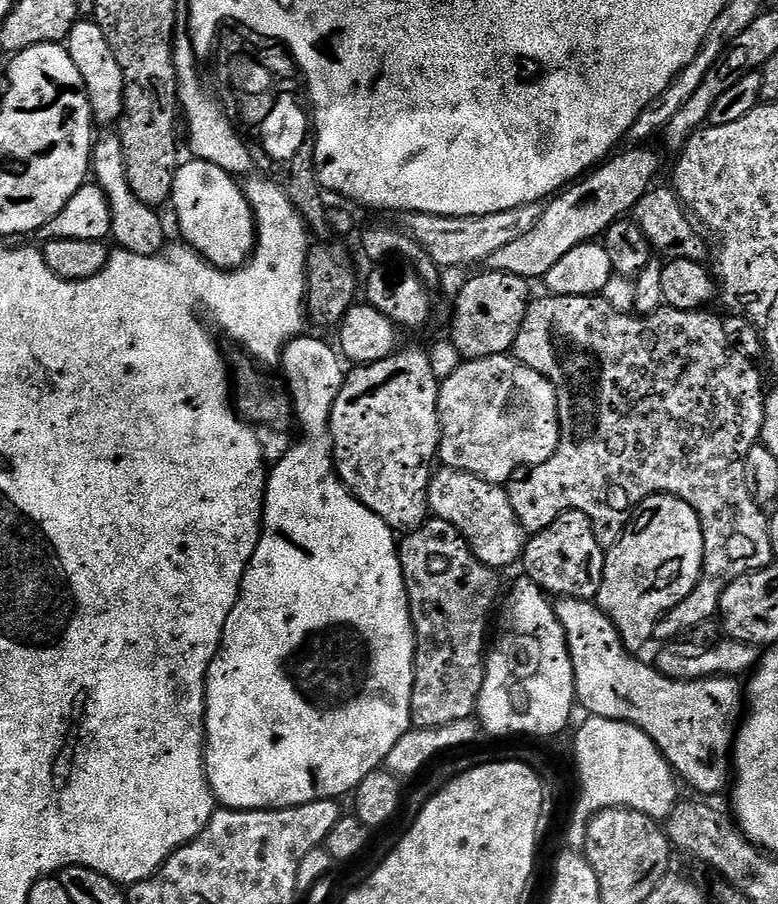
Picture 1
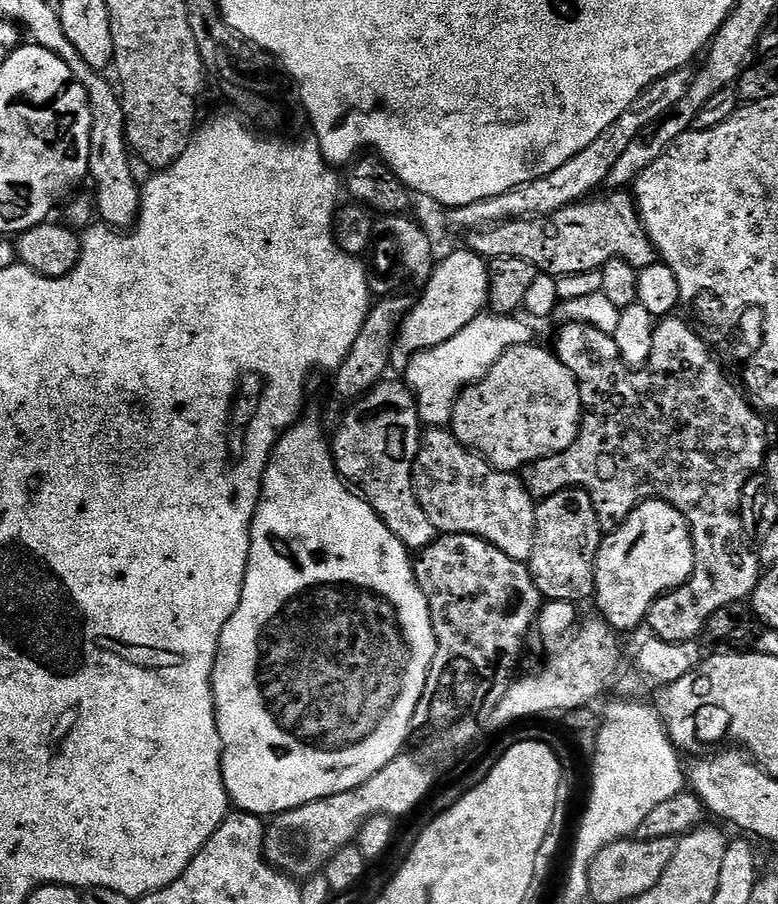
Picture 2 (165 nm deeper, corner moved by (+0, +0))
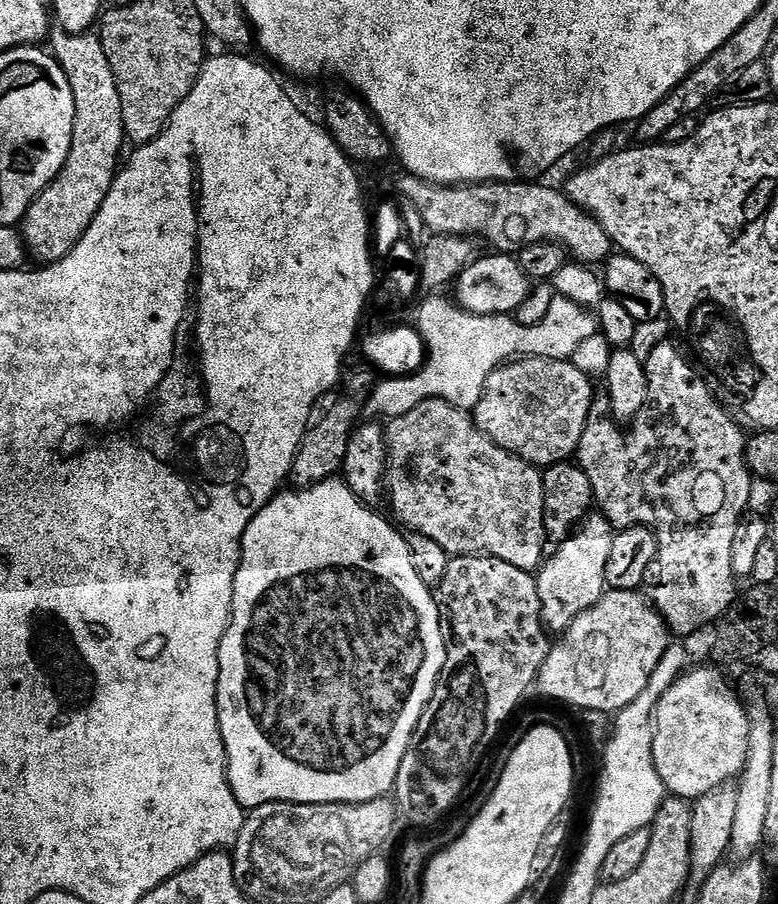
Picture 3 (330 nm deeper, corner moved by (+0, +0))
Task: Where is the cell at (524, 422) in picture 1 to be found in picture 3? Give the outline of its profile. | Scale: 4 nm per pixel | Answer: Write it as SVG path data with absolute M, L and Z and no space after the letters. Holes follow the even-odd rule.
M537 356L517 358L490 374L482 398L474 409L476 425L502 450L522 458L528 464L547 466L567 461L580 445L588 415L592 409L593 381L567 360L543 360Z

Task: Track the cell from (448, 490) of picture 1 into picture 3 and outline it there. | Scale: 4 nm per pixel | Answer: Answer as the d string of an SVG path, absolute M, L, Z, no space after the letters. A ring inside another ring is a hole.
M427 400L410 414L402 414L398 418L388 420L386 424L388 438L388 471L386 473L386 496L392 499L392 512L405 524L409 533L430 538L430 542L438 542L442 550L446 550L449 557L453 556L497 556L502 562L510 562L510 566L518 566L518 570L535 573L546 559L544 552L544 478L541 469L534 464L528 464L522 458L502 450L476 425L475 419L465 409L455 408L445 400Z

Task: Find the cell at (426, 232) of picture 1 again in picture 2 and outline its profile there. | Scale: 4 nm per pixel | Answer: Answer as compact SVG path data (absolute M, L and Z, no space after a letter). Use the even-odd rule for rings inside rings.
M691 67L679 68L677 72L671 72L663 76L661 80L654 81L637 98L634 106L630 106L630 110L626 110L626 114L622 114L622 118L618 118L618 122L614 122L614 126L610 126L605 132L598 134L598 138L594 138L594 142L590 142L590 146L586 146L586 150L574 154L574 158L570 158L570 162L558 166L558 170L554 170L554 174L546 174L546 178L526 182L522 186L506 190L506 194L498 194L494 198L486 198L482 202L474 202L461 208L451 209L447 213L449 222L456 228L464 228L463 230L491 228L494 224L505 224L507 220L527 220L533 216L549 216L566 206L591 197L597 191L595 188L607 181L614 162L618 162L619 156L630 147L630 142L634 142L639 136L642 136L646 126L650 126L650 122L658 122L658 118L662 118L666 114L666 110L671 110L686 94L686 90L690 90L693 75Z

